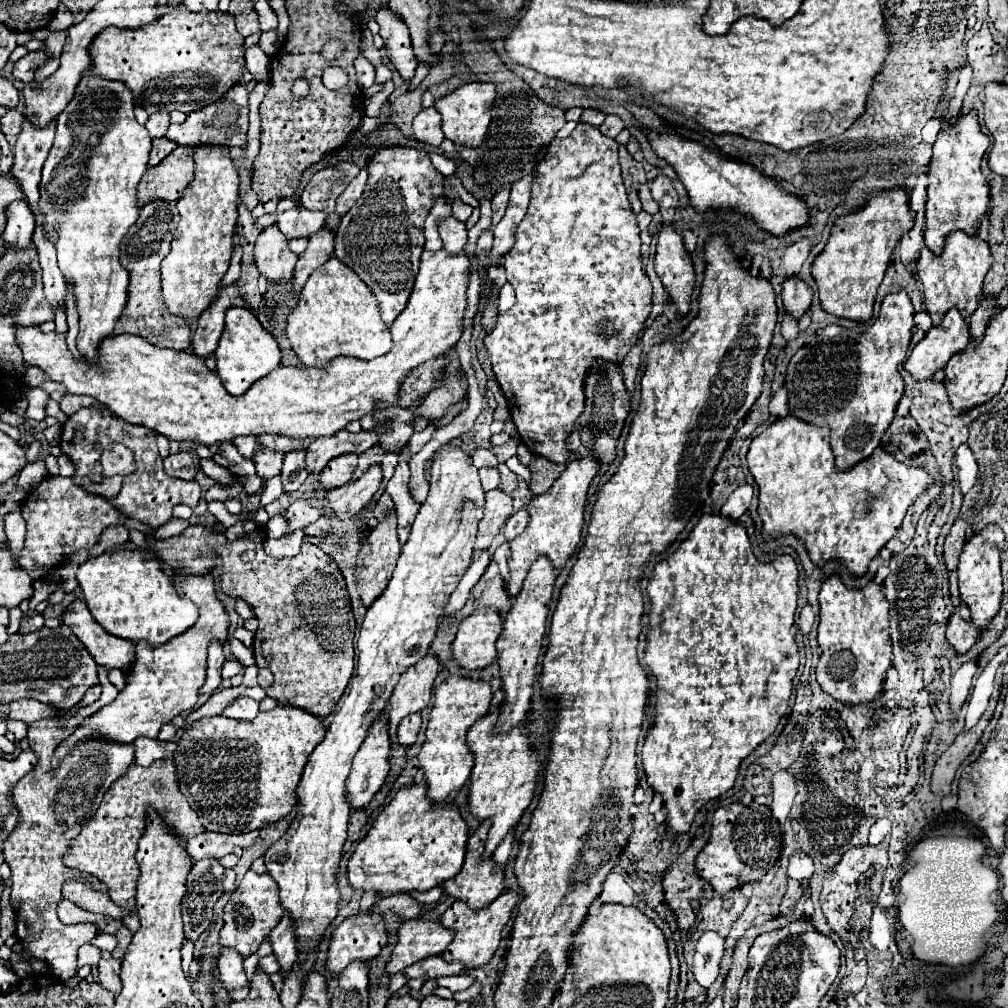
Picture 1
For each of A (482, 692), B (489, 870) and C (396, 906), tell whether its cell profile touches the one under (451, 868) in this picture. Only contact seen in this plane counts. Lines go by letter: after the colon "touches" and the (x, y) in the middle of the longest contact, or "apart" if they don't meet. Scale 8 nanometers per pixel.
A: touches (431, 798)
B: touches (462, 865)
C: touches (401, 891)

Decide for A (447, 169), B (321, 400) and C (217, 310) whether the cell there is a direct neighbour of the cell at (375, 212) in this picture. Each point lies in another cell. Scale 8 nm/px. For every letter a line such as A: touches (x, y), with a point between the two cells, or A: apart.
A: touches (435, 167)
B: touches (411, 290)
C: apart

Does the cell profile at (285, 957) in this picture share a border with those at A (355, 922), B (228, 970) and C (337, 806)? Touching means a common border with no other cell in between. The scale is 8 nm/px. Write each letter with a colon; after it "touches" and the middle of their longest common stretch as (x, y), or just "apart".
A: apart
B: apart
C: touches (292, 934)

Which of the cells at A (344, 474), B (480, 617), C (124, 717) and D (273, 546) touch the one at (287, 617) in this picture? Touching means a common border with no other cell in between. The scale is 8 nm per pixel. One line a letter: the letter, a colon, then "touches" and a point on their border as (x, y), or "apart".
A: apart
B: apart
C: touches (190, 572)
D: touches (276, 557)

